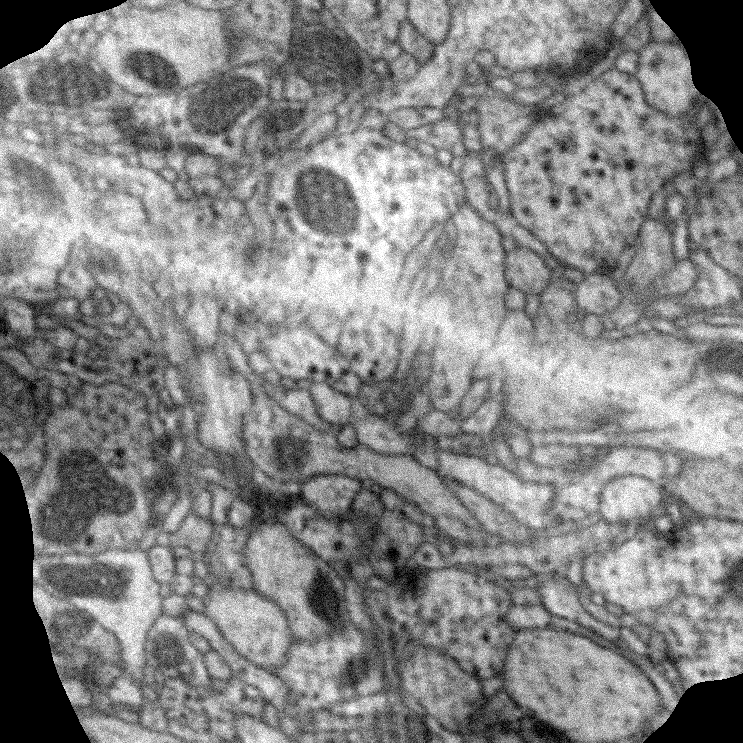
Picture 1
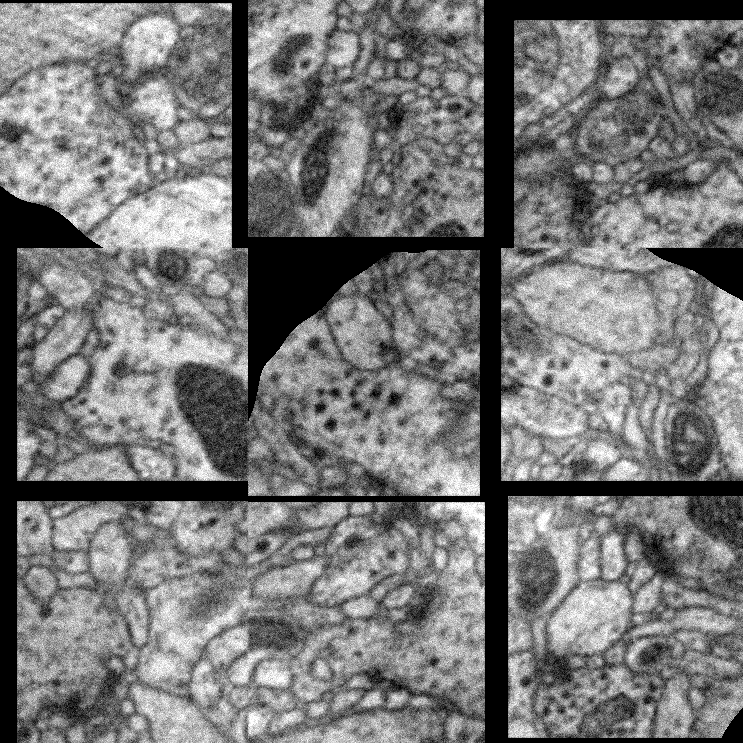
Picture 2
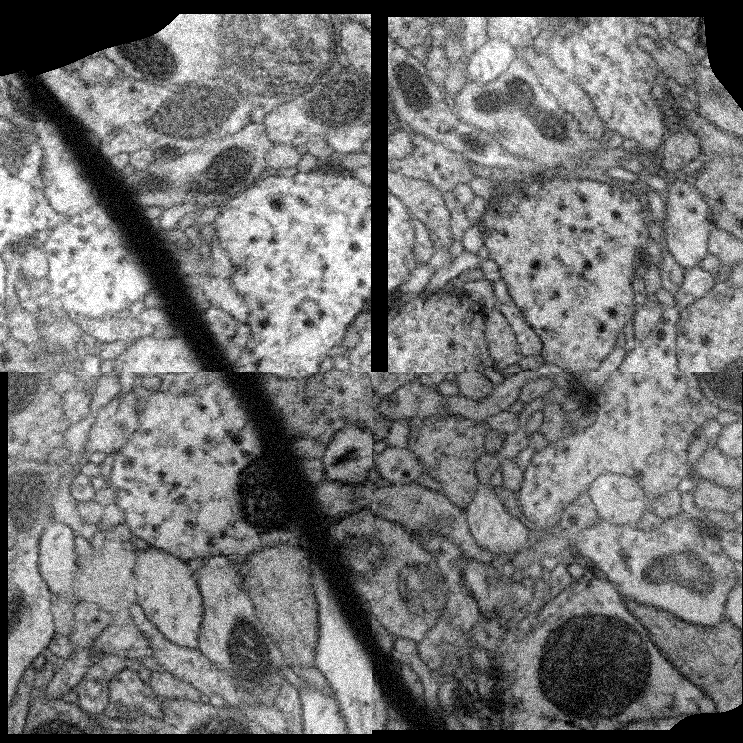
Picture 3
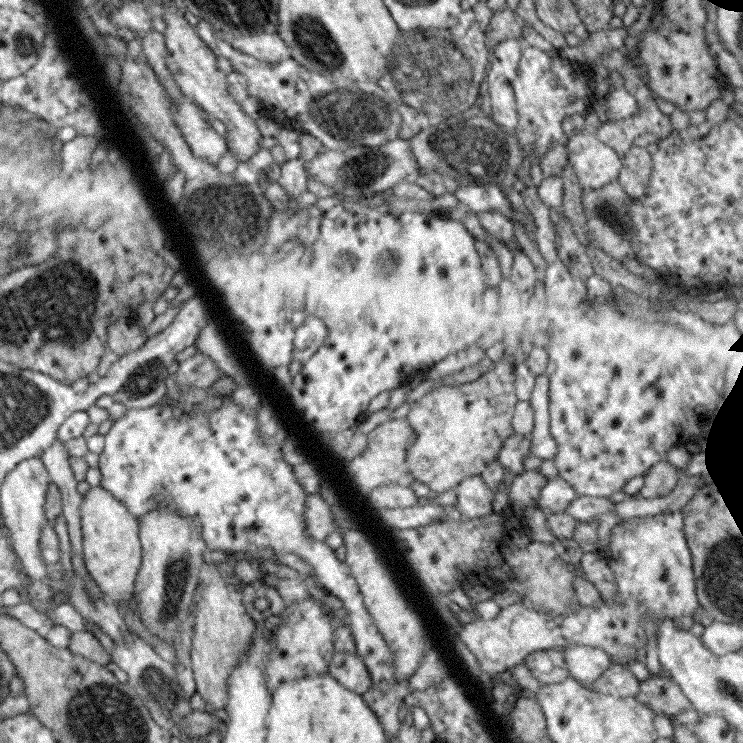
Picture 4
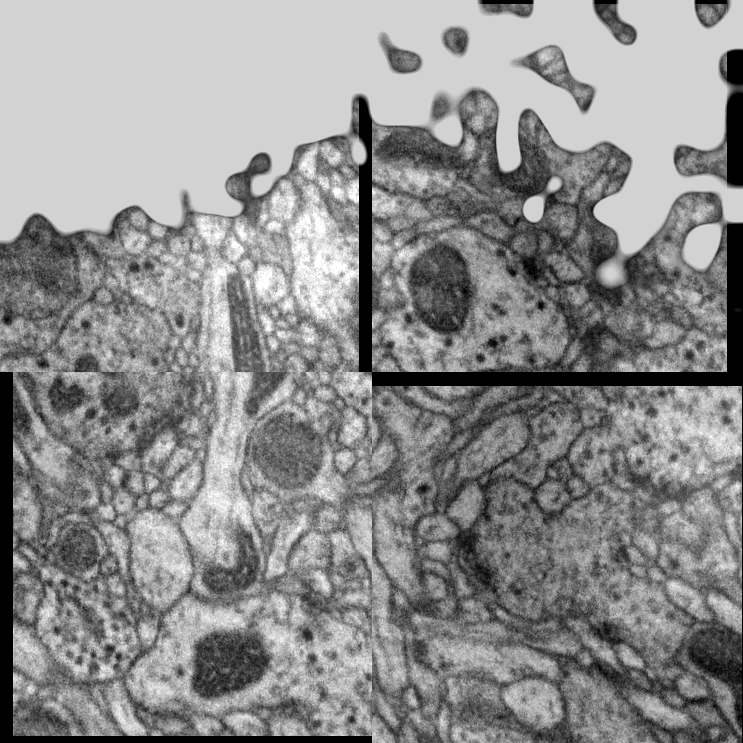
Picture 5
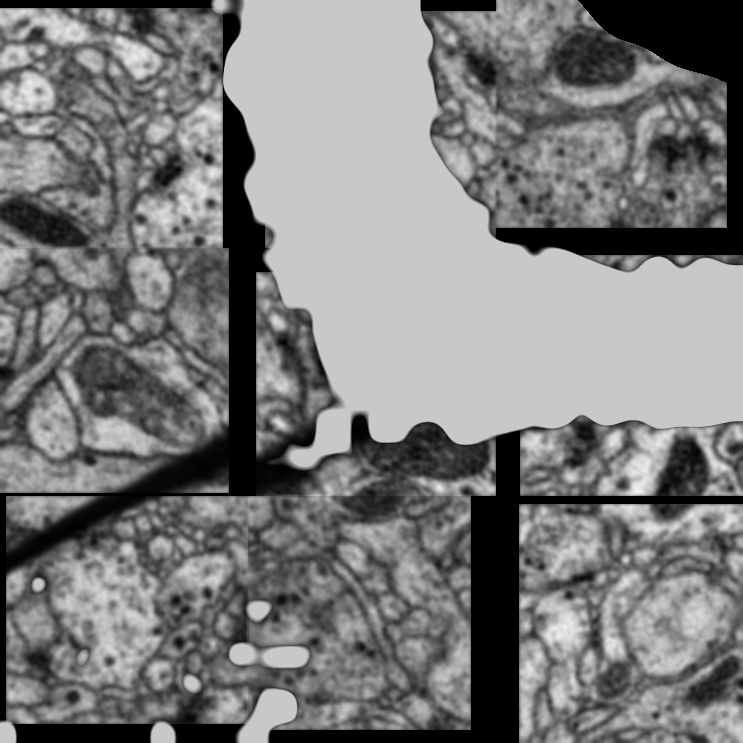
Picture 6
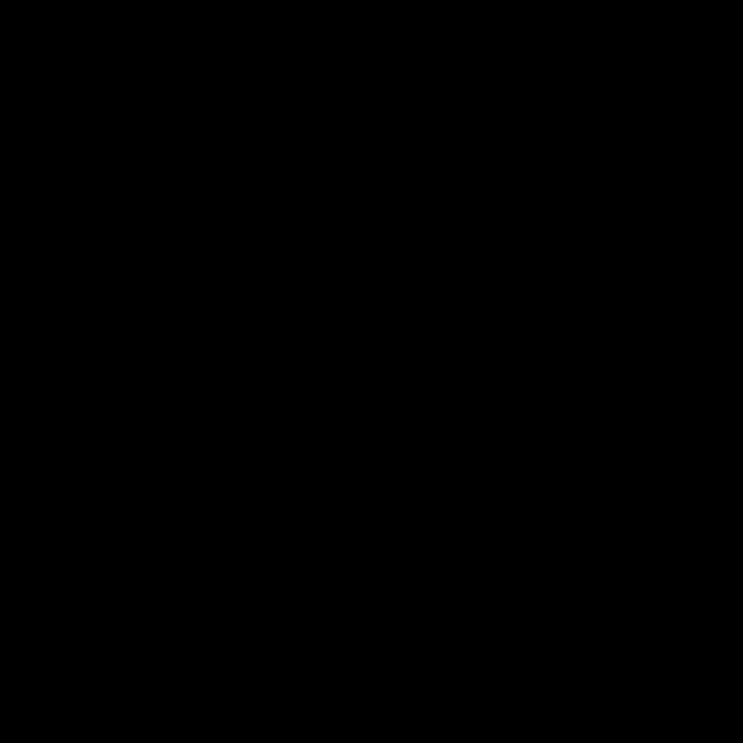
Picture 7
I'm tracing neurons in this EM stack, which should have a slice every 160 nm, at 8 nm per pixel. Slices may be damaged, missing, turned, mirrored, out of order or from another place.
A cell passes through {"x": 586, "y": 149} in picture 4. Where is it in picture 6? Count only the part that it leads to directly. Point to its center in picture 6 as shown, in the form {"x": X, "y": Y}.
{"x": 455, "y": 681}

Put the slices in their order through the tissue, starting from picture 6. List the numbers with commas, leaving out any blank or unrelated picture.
6, 2, 5, 1, 4, 3

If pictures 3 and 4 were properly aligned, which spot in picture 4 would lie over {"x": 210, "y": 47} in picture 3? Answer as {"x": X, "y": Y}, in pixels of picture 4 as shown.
{"x": 378, "y": 52}

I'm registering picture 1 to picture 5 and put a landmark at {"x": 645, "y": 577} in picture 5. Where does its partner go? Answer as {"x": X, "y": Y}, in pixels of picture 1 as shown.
{"x": 637, "y": 336}

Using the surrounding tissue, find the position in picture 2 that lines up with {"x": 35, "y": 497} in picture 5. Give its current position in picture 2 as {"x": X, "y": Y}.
{"x": 717, "y": 645}

